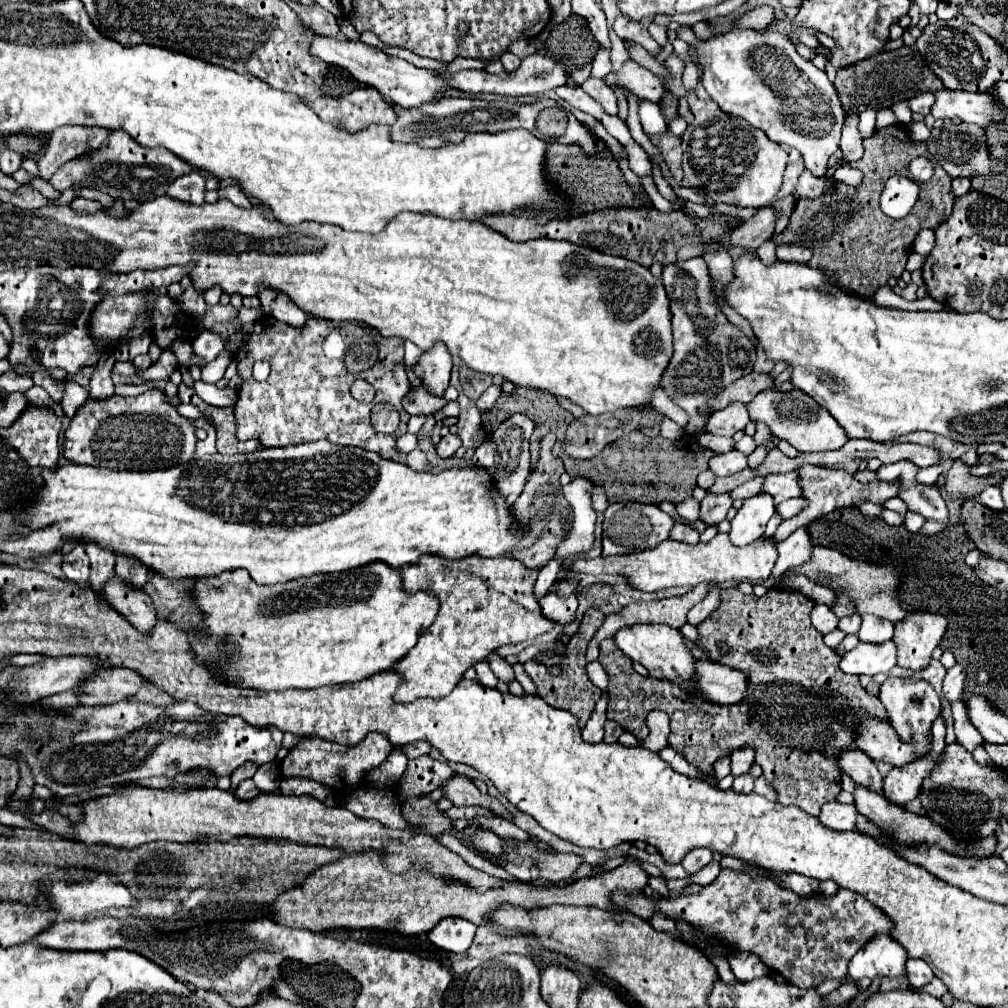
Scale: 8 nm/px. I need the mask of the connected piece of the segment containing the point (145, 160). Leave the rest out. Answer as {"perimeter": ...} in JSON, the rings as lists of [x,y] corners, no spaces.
{"perimeter":[[[121,129],[111,131],[111,135],[95,149],[95,153],[91,153],[91,157],[75,157],[71,161],[67,161],[65,165],[59,167],[59,171],[53,175],[55,179],[55,187],[59,191],[71,189],[75,185],[83,185],[89,189],[97,189],[103,191],[115,199],[135,199],[139,203],[149,201],[151,197],[159,197],[167,193],[167,187],[181,175],[187,175],[191,171],[201,173],[203,177],[207,177],[207,173],[203,173],[203,169],[191,169],[191,165],[183,165],[183,161],[179,161],[179,157],[175,157],[175,153],[167,153],[167,149],[143,149],[143,145],[135,145],[135,141],[131,141],[131,135],[123,133]]]}

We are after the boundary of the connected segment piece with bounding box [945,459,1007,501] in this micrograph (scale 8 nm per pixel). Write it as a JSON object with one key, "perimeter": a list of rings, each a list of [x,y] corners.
{"perimeter":[[[959,459],[953,461],[951,469],[947,471],[947,483],[945,483],[945,491],[951,499],[975,499],[983,489],[997,485],[999,481],[1007,475],[1007,473],[995,473],[989,477],[973,477],[969,473],[971,467],[963,465]]]}

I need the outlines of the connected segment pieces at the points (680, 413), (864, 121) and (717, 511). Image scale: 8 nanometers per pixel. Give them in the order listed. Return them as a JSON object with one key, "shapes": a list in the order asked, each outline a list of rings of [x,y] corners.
{"shapes":[[[[657,389],[653,395],[655,395],[653,397],[653,409],[659,409],[661,413],[665,413],[669,419],[679,423],[681,427],[687,427],[687,423],[689,423],[687,413],[669,395],[665,395],[663,389]]],[[[865,111],[861,113],[859,117],[859,133],[861,133],[861,139],[867,139],[875,133],[875,111]]],[[[723,493],[723,495],[707,495],[703,501],[701,501],[701,513],[699,513],[699,519],[705,523],[705,525],[717,525],[725,519],[729,507],[731,507],[731,497],[729,493]]]]}

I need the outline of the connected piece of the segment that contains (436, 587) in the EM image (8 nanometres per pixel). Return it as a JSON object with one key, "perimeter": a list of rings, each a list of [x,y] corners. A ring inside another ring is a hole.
{"perimeter":[[[423,555],[417,565],[405,565],[401,569],[403,591],[437,595],[439,613],[411,653],[391,667],[403,677],[395,691],[395,701],[409,703],[419,697],[441,699],[455,689],[469,667],[483,661],[491,651],[551,631],[555,623],[541,615],[541,607],[533,595],[537,573],[537,569],[527,569],[513,557],[467,557],[447,561],[435,555]]]}

